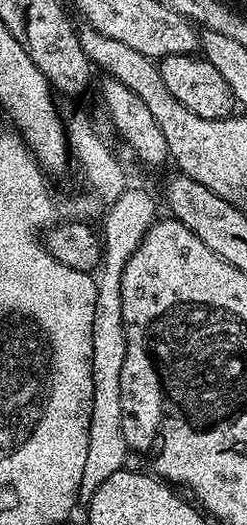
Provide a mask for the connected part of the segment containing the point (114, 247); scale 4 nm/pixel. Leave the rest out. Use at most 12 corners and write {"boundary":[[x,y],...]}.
{"boundary":[[154,200],[109,201],[92,318],[92,414],[79,497],[123,471],[120,278]]}

